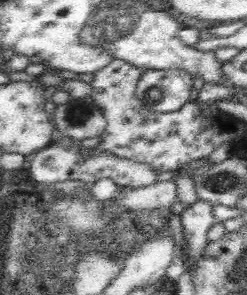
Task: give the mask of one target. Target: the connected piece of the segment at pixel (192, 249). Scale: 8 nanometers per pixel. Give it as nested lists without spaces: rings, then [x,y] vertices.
[[[198,200],[192,207],[186,208],[181,212],[181,225],[183,226],[183,237],[188,242],[189,254],[192,259],[192,271],[193,271],[193,260],[196,257],[200,257],[200,251],[204,249],[209,240],[207,239],[208,230],[217,222],[214,219],[213,212],[214,203],[210,201]]]

